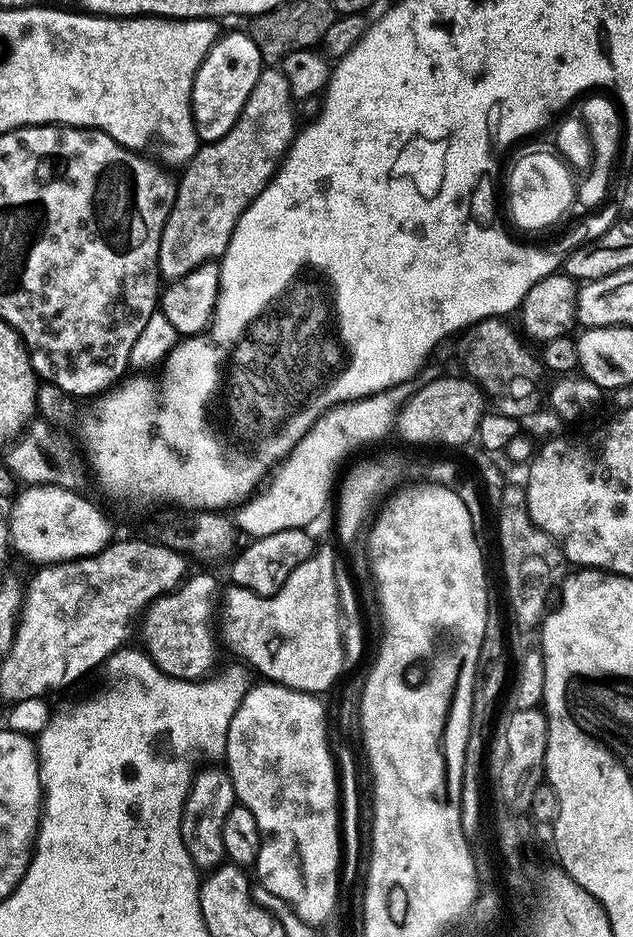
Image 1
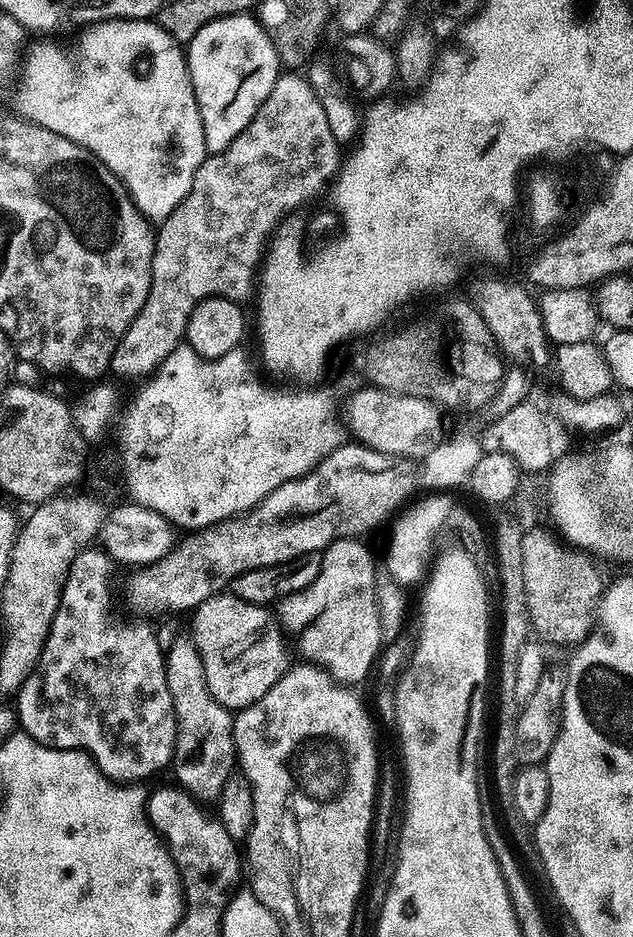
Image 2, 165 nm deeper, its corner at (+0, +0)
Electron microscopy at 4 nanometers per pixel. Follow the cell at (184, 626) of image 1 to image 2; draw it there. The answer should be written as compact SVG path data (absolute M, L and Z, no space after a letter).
M225 590L218 596L206 598L191 613L192 632L190 639L204 663L204 677L210 694L218 703L229 710L239 710L258 702L270 686L290 667L288 652L284 649L285 635L278 623L277 617L272 616L263 604L251 604L242 598L232 595L231 591Z

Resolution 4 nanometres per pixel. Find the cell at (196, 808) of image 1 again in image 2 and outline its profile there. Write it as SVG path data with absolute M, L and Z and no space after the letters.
M177 635L176 641L167 648L164 669L176 715L175 759L184 760L175 765L175 783L197 802L219 801L222 786L226 786L238 764L232 737L233 713L210 694L204 677L204 663L187 635Z

